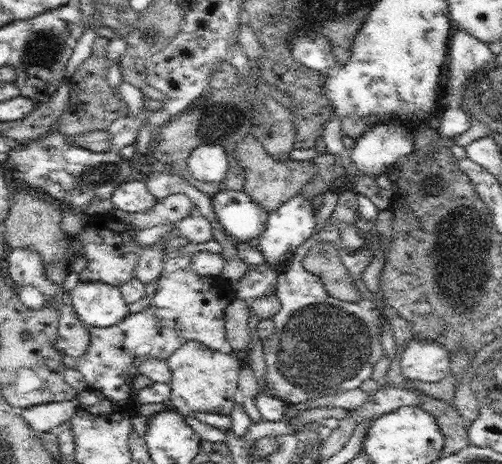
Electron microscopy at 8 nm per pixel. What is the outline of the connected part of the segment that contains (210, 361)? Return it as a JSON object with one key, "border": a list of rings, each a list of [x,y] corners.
{"border":[[[188,340],[167,358],[172,372],[171,393],[168,404],[182,417],[194,417],[195,413],[213,413],[227,416],[236,406],[238,373],[241,361],[230,351],[217,351],[196,340]]]}

